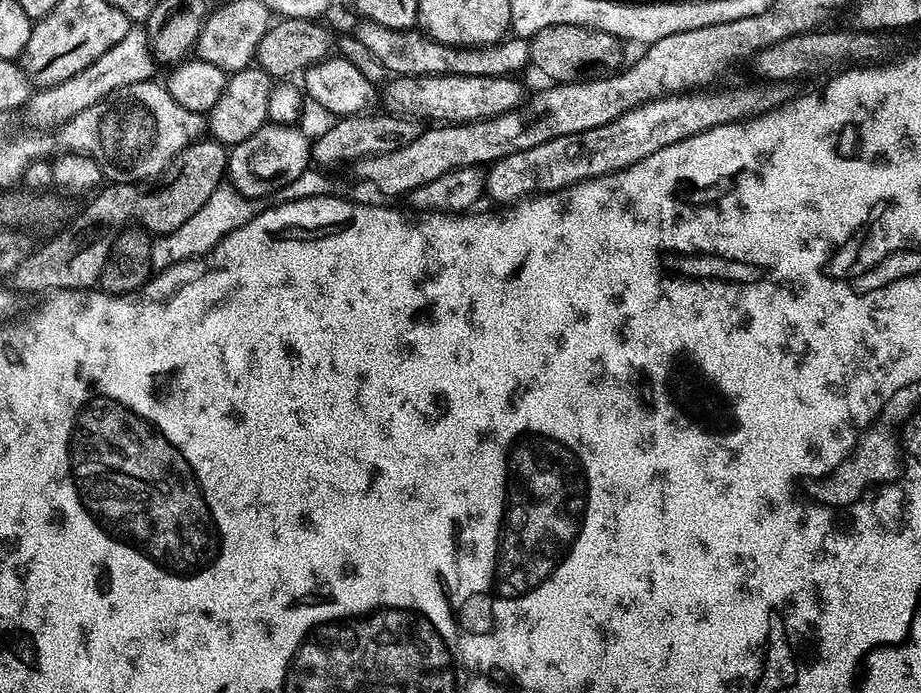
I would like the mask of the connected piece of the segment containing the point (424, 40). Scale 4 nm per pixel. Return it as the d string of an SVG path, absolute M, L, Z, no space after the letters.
M361 19L354 34L374 58L381 62L385 73L392 76L511 76L529 67L528 45L524 38L505 38L496 44L457 46L443 44L410 28L391 28L373 20Z

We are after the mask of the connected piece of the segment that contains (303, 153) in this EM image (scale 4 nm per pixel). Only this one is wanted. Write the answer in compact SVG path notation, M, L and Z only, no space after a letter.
M267 123L259 128L246 142L231 145L228 153L227 179L231 187L246 198L268 196L271 192L279 193L310 167L312 144L310 136L299 132L299 127L290 124Z

